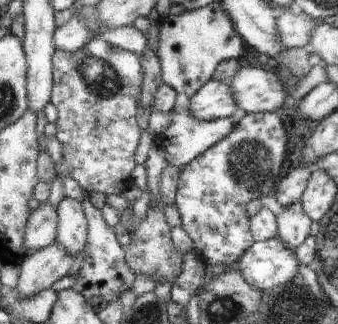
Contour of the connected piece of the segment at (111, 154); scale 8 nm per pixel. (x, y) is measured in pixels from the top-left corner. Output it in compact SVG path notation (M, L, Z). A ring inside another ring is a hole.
M94 37L93 39L90 39L84 47L78 49L78 51L74 51L74 53L68 53L68 51L60 51L60 49L57 49L56 56L53 59L56 64L53 66L54 87L51 103L57 109L57 119L55 121L57 130L55 136L58 139L58 143L60 143L60 149L62 149L61 159L64 159L64 163L68 165L68 171L70 171L70 173L68 173L68 175L70 175L69 183L76 190L84 191L85 193L101 192L105 195L118 195L131 185L130 171L132 171L132 168L135 165L134 151L138 145L138 138L141 134L141 131L136 124L136 106L138 105L138 93L140 93L141 81L143 78L139 56L130 53L130 51L118 49L118 47L110 45L109 42L104 41L102 38Z

